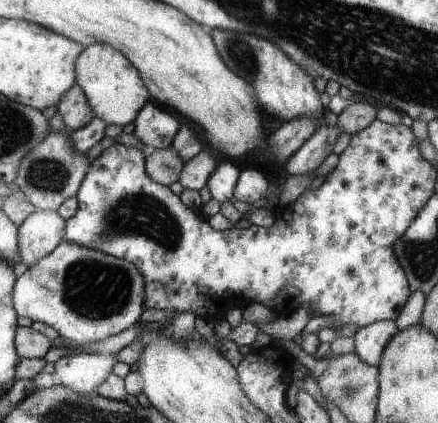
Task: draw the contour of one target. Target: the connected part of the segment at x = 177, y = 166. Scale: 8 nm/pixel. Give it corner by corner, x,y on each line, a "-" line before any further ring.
172,146
146,152
147,173
154,181
163,186
172,185
177,181
184,162

